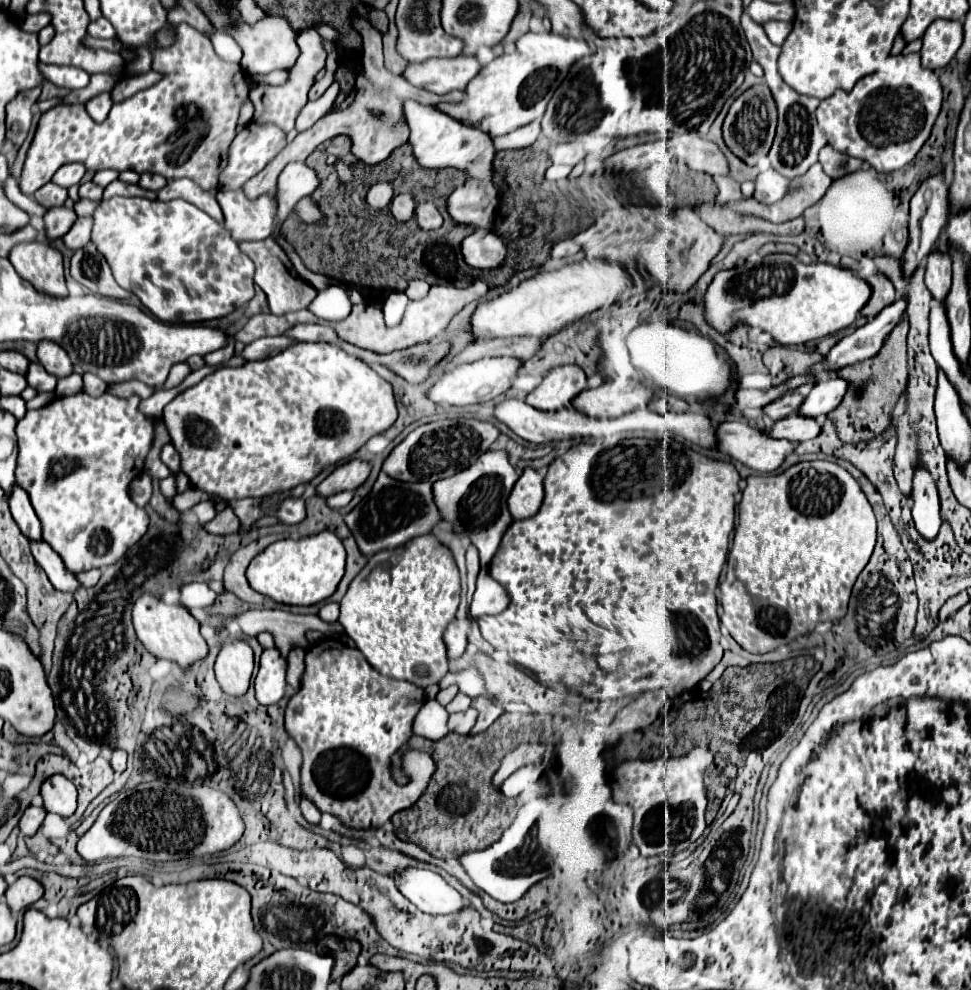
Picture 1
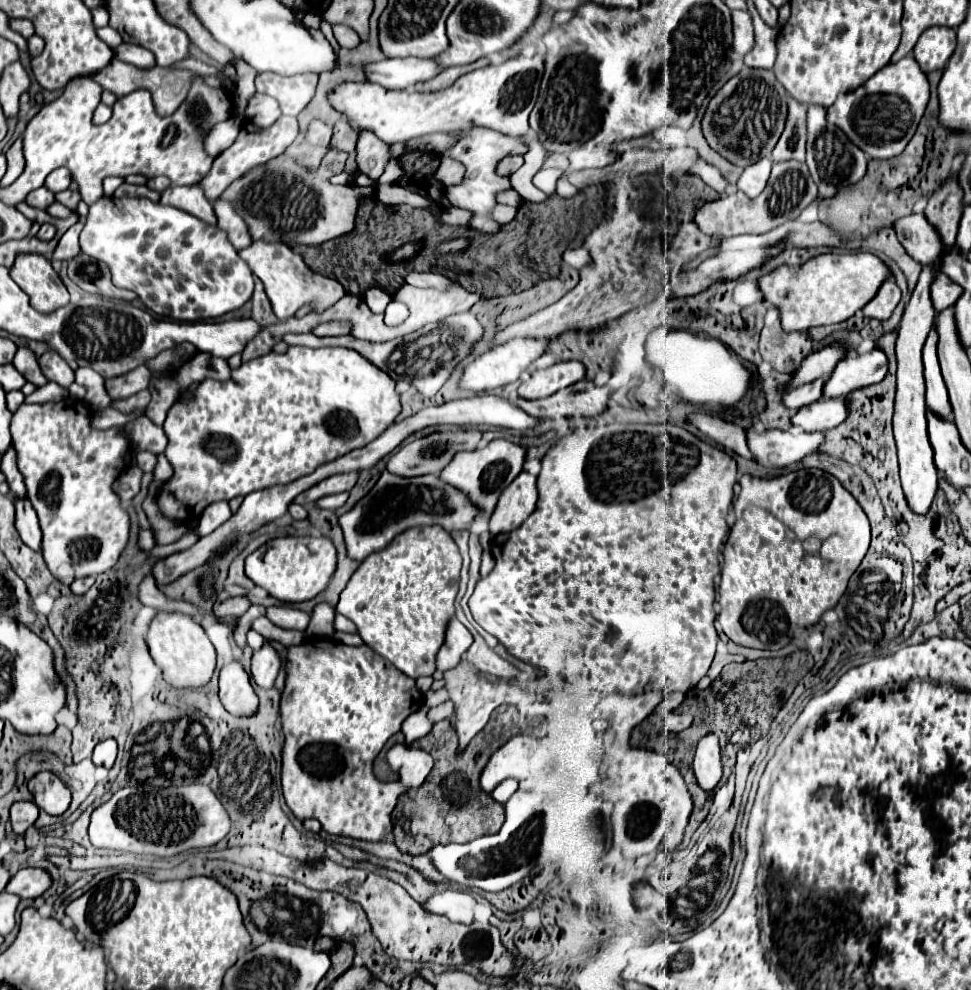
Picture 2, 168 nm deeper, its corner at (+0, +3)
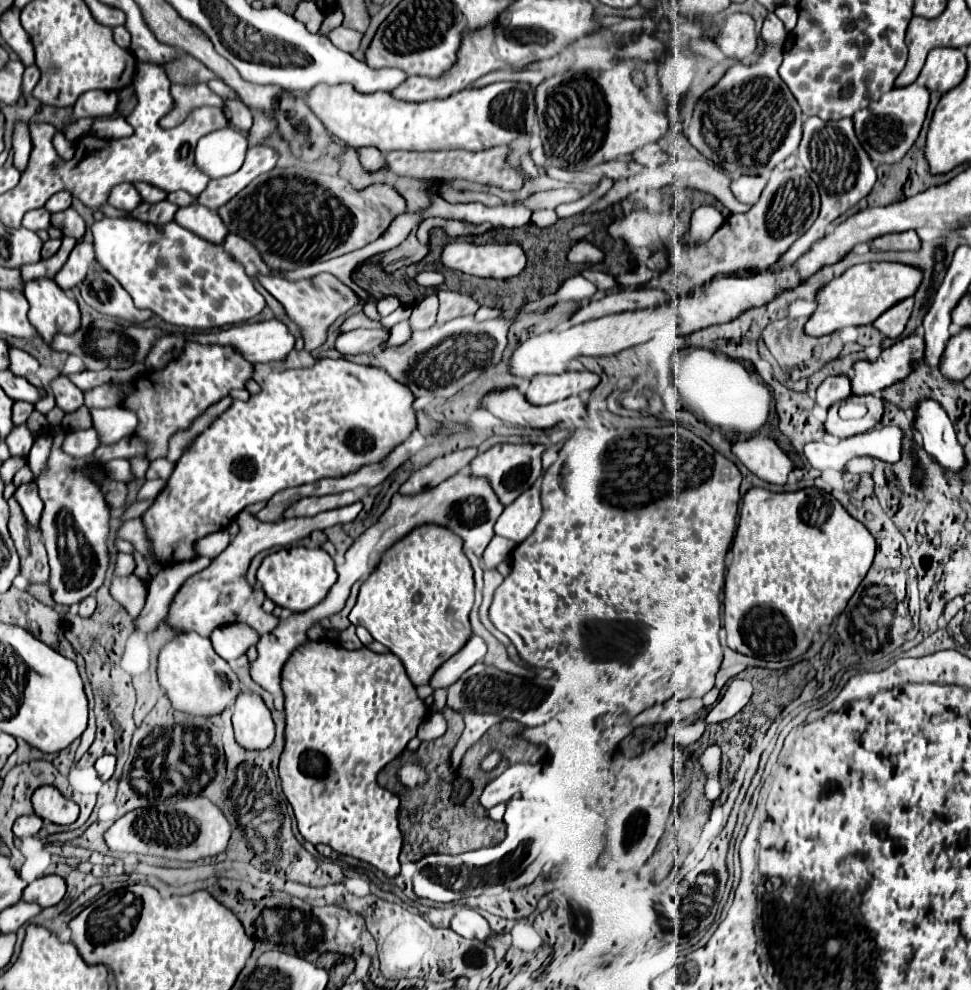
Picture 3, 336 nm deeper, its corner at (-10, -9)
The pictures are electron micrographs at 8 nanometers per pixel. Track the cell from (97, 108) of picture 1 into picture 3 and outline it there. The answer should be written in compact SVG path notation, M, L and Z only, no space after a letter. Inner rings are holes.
M123 116L119 118L99 118L93 122L91 126L91 134L95 134L97 138L125 138L133 134L133 128L127 124L127 120Z

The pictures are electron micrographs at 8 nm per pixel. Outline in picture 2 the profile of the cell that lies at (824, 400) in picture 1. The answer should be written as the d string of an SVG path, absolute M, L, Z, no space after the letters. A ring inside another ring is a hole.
M871 350L863 356L847 356L841 360L823 386L823 398L843 398L855 388L877 384L887 374L887 358L881 350Z

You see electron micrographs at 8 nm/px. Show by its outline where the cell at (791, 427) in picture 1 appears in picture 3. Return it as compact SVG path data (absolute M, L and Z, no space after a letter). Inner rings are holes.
M851 394L849 398L829 408L825 430L833 436L849 438L877 426L881 422L881 416L883 416L883 398L873 394L869 396Z

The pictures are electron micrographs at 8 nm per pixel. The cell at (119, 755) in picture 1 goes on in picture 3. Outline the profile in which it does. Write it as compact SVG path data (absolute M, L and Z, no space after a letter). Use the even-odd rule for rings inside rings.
M101 756L101 758L95 762L95 770L97 770L99 778L101 778L103 782L107 782L107 780L113 776L113 772L115 772L115 756Z

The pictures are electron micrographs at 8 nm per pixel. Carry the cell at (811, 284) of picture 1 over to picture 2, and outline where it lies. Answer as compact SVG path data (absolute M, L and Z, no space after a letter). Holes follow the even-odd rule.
M871 252L859 254L821 254L797 270L783 264L759 278L763 300L779 310L781 326L785 332L805 332L815 326L839 324L861 310L879 290L889 276L887 266Z

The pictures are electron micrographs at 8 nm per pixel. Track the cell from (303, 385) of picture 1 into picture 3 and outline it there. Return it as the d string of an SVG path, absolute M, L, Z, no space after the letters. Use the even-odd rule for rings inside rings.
M321 358L311 368L269 374L259 394L251 396L247 402L235 400L211 428L197 436L195 444L175 464L157 502L141 516L155 562L169 566L181 560L195 560L197 540L225 530L245 506L269 500L279 490L311 484L321 478L341 478L349 472L357 472L357 468L365 464L381 462L417 428L413 400L413 392L393 380L385 370L343 358Z

